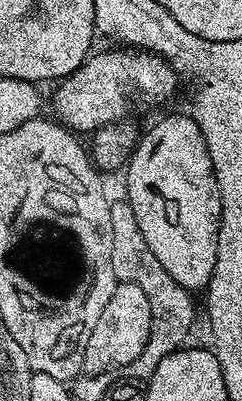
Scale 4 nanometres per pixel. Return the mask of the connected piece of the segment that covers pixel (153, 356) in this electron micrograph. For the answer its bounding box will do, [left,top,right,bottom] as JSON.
[109,199,199,379]

